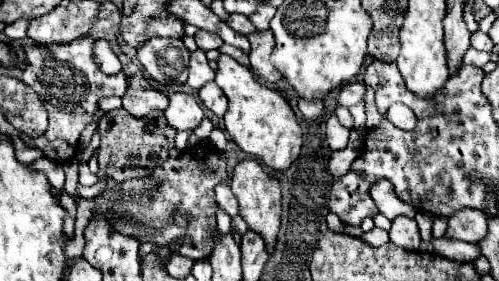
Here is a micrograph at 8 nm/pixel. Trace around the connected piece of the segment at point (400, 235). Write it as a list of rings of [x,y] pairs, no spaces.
[[[398,216],[394,222],[392,222],[392,228],[390,228],[390,242],[400,246],[400,248],[406,248],[410,252],[416,252],[420,248],[420,232],[418,232],[418,224],[416,220],[412,218],[406,218],[406,216]]]

